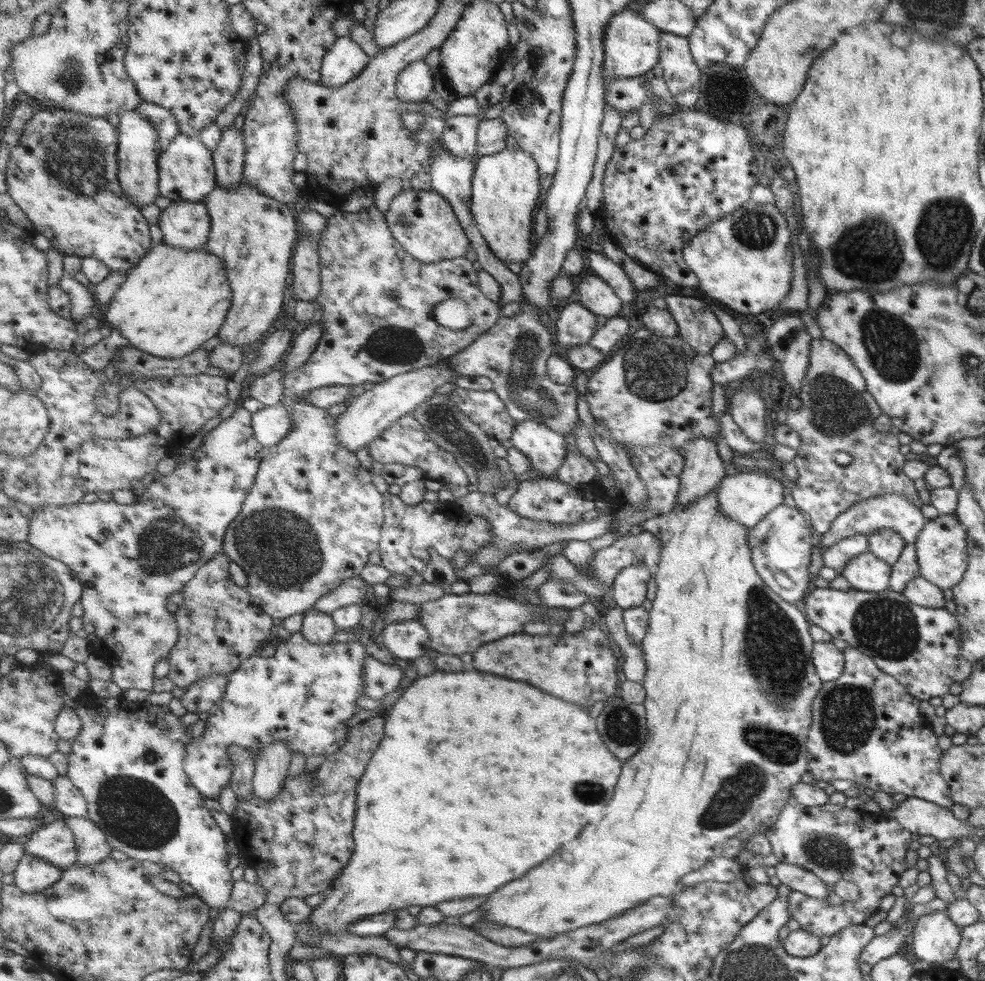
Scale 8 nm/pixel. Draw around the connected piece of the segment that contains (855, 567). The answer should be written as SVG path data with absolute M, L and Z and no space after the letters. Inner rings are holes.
M869 552L855 556L841 570L850 588L873 593L888 589L889 573L890 567Z

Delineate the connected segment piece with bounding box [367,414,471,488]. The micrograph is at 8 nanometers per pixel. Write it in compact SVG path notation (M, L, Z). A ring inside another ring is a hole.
M412 414L402 416L401 419L395 421L389 429L385 429L379 437L367 444L367 449L372 459L383 465L399 462L399 464L417 466L425 472L426 479L471 488L467 474L457 464L455 453L451 454L447 449L437 446L437 443L427 434L423 424Z

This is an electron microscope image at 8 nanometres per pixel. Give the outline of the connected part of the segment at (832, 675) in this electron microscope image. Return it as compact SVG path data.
M831 641L813 642L810 658L822 683L835 680L844 666L842 652Z

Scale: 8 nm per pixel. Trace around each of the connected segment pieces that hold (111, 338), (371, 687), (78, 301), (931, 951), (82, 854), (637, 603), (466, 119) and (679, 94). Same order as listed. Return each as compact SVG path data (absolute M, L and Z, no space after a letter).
M114 328L107 338L102 338L96 344L86 347L83 352L78 353L78 356L93 372L104 371L115 351L121 346L129 345L131 345L129 340Z
M371 656L366 658L365 667L365 695L375 700L385 698L401 686L405 678L402 665L382 664Z
M63 274L58 284L69 294L72 300L73 322L81 326L83 319L87 315L91 315L92 310L99 305L92 292L92 287L81 284L79 280L75 280L70 274Z
M944 910L919 916L911 932L911 952L916 960L939 965L954 958L959 946L959 928Z
M65 817L65 823L73 829L79 852L79 865L93 866L111 857L113 849L107 834L88 817Z
M631 566L623 569L613 584L613 599L621 608L641 607L647 600L649 580L654 578L647 567Z
M478 116L448 117L441 144L457 158L477 158L477 141L481 119Z
M661 31L659 40L659 66L664 70L662 78L680 109L691 110L697 98L699 70L691 57L690 41L687 37L675 35L672 32Z

